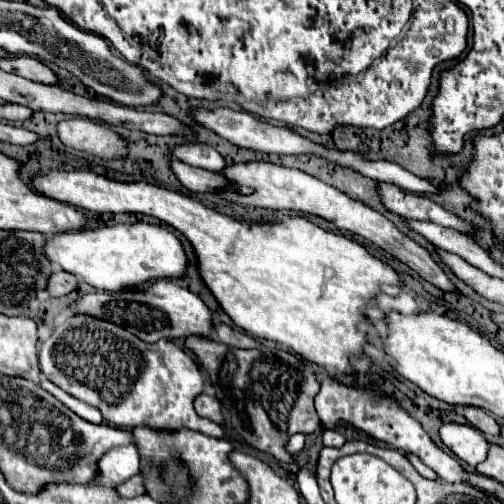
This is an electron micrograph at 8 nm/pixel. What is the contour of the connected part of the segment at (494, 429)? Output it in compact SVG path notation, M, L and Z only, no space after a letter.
M467 407L465 409L465 419L479 431L483 433L489 433L489 435L501 435L501 427L497 425L497 421L483 409L477 409L477 407Z

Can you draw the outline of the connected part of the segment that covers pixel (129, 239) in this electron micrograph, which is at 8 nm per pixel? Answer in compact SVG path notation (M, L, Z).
M151 223L89 227L59 233L47 241L45 253L55 265L103 291L133 289L157 279L181 279L187 275L189 265L179 237L165 227Z

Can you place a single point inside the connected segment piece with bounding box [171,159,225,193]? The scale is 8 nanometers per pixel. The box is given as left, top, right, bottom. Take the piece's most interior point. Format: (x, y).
(197, 180)

